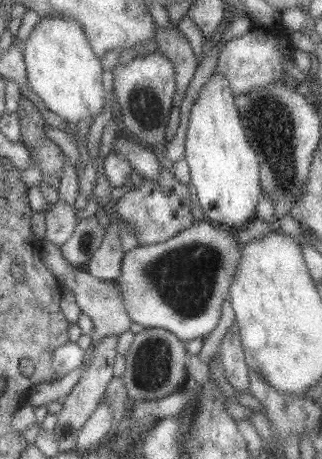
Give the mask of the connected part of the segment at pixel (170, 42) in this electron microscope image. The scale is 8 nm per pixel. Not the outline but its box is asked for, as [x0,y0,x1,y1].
[154,25,198,102]

